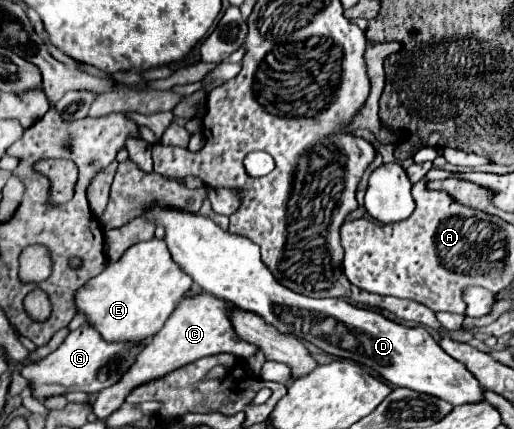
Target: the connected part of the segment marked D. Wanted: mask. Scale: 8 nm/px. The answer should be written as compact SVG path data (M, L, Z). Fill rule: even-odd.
M156 209L156 213L146 215L150 221L164 225L172 259L194 279L202 291L230 301L244 311L260 315L280 333L306 339L334 357L354 359L356 363L374 369L396 387L428 393L452 405L476 403L482 399L484 389L474 375L468 373L468 369L464 369L464 365L452 359L446 351L442 351L442 347L424 327L400 325L376 311L354 307L342 299L312 299L286 289L262 263L260 247L256 243L242 235L222 231L208 217L174 213L172 209Z

